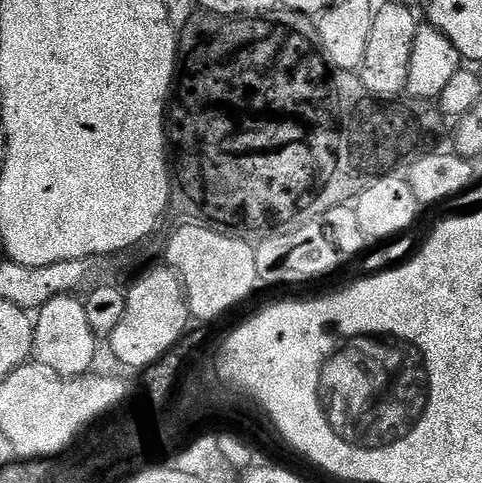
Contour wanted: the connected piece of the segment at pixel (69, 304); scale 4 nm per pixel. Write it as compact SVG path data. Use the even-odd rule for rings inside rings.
M69 293L54 297L44 303L33 319L33 361L39 362L44 368L50 368L61 378L81 378L89 375L92 370L90 365L98 354L98 344L100 344L92 328L89 327L83 303L77 302L76 298Z

